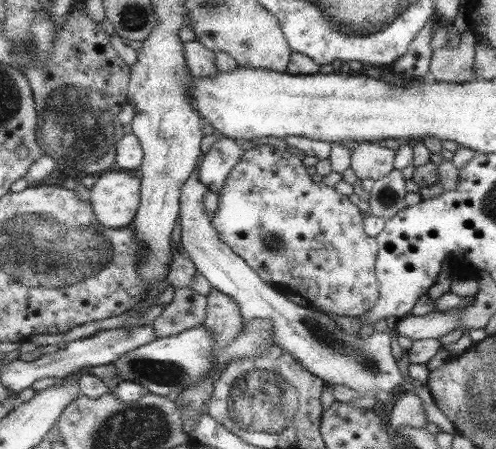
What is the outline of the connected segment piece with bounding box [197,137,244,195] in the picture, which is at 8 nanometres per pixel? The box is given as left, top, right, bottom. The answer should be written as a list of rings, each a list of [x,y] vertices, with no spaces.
[[[221,137],[211,145],[208,154],[202,158],[199,178],[204,186],[210,187],[212,192],[220,194],[225,182],[236,164],[243,158],[244,148],[237,139]]]

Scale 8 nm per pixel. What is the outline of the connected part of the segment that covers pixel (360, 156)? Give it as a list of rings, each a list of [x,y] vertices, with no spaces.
[[[343,142],[352,153],[352,171],[360,179],[378,180],[392,173],[395,151],[379,142]]]

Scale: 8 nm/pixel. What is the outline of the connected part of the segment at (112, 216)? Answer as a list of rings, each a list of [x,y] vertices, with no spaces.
[[[117,168],[104,172],[99,177],[99,181],[94,183],[91,190],[93,194],[91,194],[90,201],[100,222],[116,229],[130,226],[142,200],[142,182],[140,182],[137,172],[124,171]]]

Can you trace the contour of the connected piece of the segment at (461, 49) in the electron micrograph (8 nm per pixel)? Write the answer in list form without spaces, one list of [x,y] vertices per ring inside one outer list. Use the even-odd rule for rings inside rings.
[[[467,31],[460,38],[458,48],[441,48],[434,50],[429,72],[432,80],[438,82],[466,83],[477,80],[474,73],[476,59],[473,35]]]

